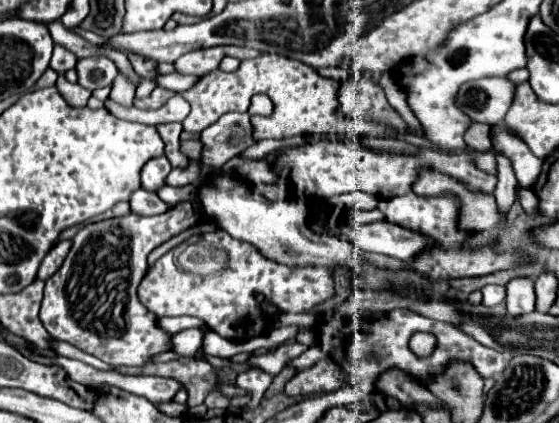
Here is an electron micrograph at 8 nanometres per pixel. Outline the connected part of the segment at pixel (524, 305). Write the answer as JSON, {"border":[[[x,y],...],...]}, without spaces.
{"border":[[[516,277],[510,279],[506,285],[508,297],[506,297],[506,309],[508,315],[524,315],[532,313],[536,305],[536,293],[534,293],[534,281],[528,277]]]}

